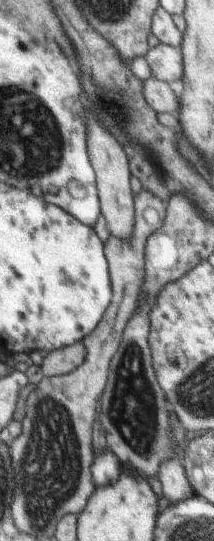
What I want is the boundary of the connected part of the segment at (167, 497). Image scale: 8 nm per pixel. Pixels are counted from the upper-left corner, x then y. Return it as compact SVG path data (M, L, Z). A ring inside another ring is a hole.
M175 455L173 459L163 461L157 469L157 480L161 483L161 496L165 505L175 507L179 501L187 501L194 496L182 468L181 456Z

